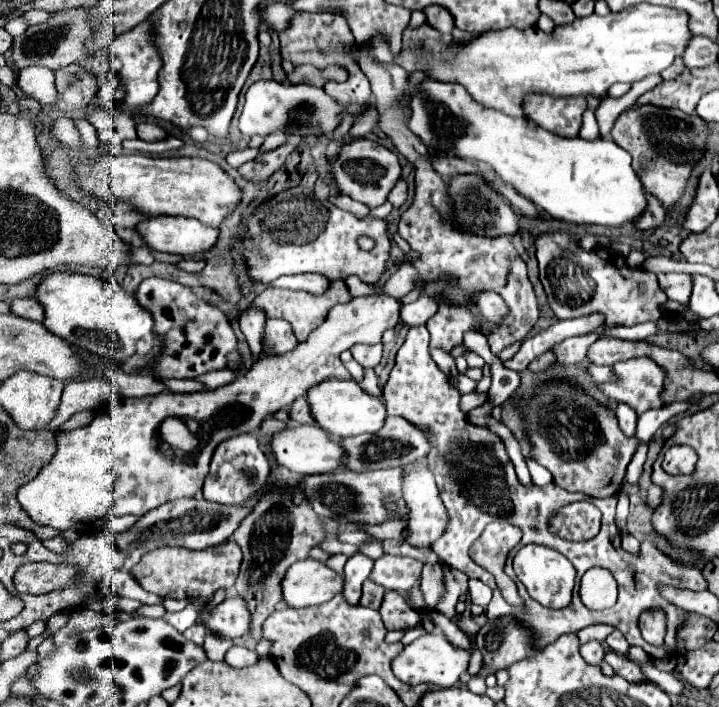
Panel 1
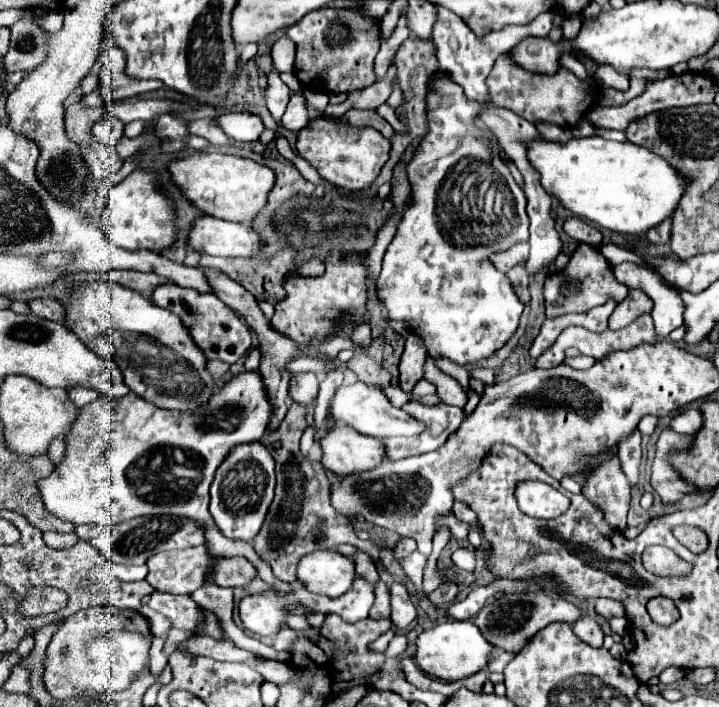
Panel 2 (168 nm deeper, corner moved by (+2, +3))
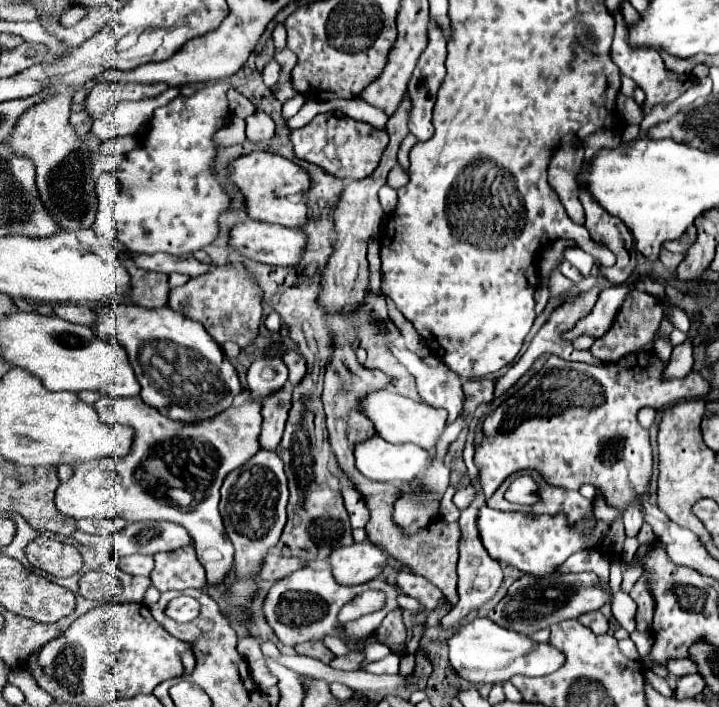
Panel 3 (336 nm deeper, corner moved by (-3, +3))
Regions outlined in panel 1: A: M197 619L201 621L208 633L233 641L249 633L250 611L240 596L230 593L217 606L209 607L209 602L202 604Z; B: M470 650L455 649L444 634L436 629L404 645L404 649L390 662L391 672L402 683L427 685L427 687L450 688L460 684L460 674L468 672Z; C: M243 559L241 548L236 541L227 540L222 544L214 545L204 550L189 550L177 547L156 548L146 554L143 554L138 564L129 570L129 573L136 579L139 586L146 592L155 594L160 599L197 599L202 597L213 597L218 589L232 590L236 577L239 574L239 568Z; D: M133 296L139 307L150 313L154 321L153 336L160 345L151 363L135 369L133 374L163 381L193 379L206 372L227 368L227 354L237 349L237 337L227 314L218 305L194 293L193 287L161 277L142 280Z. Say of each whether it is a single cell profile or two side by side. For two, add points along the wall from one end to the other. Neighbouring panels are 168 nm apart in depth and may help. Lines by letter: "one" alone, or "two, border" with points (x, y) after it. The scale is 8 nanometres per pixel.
A: one
B: one
C: one
D: one

